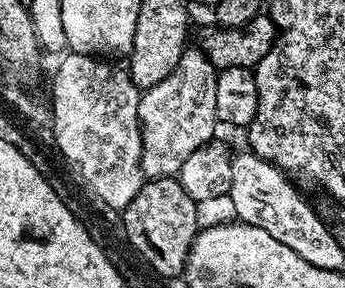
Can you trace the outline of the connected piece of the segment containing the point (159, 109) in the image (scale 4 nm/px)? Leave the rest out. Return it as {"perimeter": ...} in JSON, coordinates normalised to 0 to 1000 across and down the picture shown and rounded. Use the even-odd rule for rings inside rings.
{"perimeter":[[[548,160],[528,177],[519,201],[519,229],[472,271],[449,299],[417,309],[409,319],[403,354],[403,424],[409,427],[409,608],[446,625],[475,611],[513,611],[522,601],[530,563],[577,521],[577,507],[609,497],[620,483],[617,455],[635,444],[626,403],[626,285],[632,240],[617,233],[603,194],[580,163]]]}

